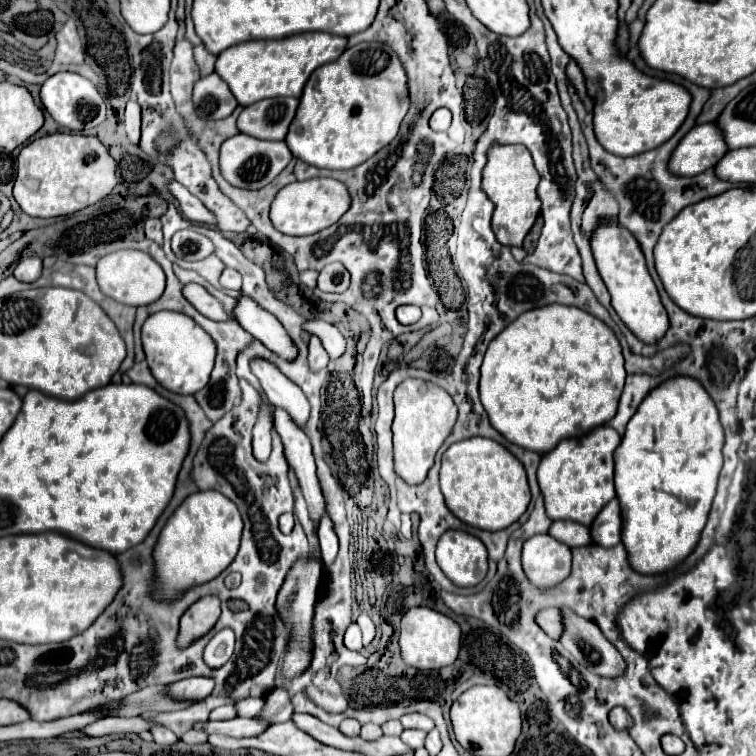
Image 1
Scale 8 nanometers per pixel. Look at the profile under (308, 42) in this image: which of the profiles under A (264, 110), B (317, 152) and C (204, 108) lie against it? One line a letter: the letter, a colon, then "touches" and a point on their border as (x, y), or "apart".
A: touches (271, 97)
B: touches (318, 67)
C: touches (227, 87)

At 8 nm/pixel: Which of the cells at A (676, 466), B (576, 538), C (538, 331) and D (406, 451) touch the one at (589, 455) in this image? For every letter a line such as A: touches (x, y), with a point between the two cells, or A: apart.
A: touches (613, 466)
B: touches (572, 521)
C: touches (573, 437)
D: apart

